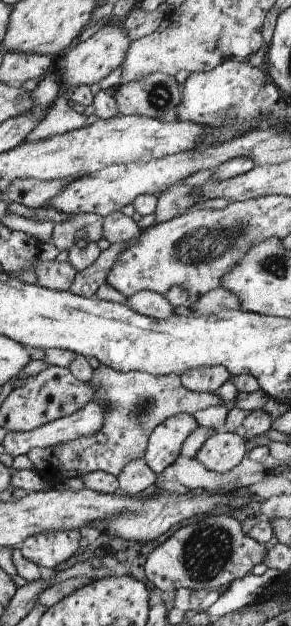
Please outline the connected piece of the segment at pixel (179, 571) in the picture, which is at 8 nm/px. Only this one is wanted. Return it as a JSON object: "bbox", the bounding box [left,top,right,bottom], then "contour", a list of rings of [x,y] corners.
{"bbox":[145,515,268,591],"contour":[[[205,515],[183,525],[164,543],[148,555],[145,575],[157,590],[175,591],[179,587],[197,590],[224,590],[232,581],[246,576],[255,565],[262,563],[268,549],[249,534],[243,533],[241,523],[231,515]]]}

